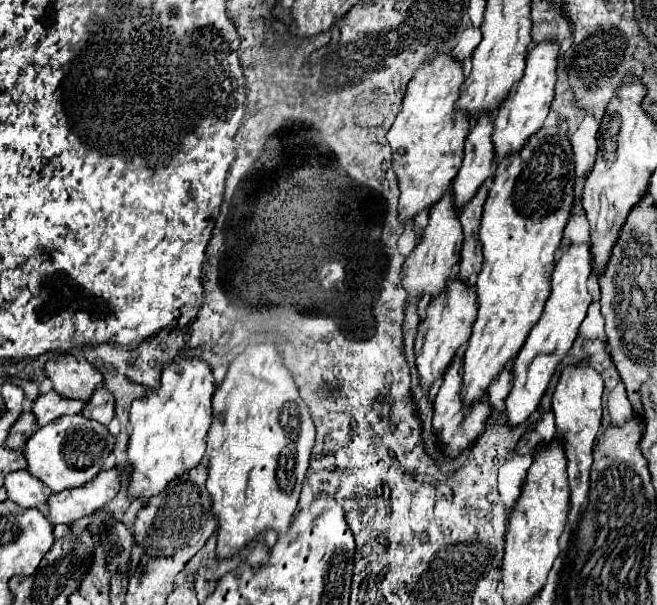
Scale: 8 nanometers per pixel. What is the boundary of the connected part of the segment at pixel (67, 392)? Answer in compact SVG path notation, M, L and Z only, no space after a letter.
M61 353L45 363L45 375L53 381L53 389L67 399L89 401L91 393L103 381L101 373L83 357Z

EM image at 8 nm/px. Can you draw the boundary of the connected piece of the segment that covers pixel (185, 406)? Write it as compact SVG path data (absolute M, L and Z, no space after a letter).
M183 359L169 363L161 373L161 387L147 397L133 401L129 423L133 427L127 461L131 475L127 495L147 505L151 497L165 491L165 487L179 475L193 469L205 453L205 435L211 425L211 397L213 373L201 359Z

